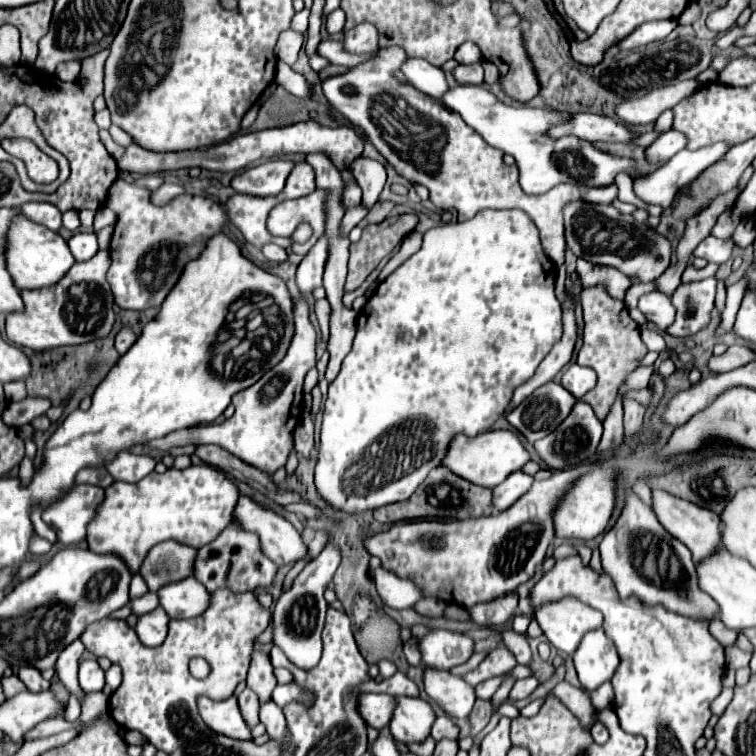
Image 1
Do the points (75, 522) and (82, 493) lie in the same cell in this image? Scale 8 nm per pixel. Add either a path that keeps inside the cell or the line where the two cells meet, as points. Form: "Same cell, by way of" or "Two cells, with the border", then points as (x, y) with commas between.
Same cell, by way of (74, 508)

